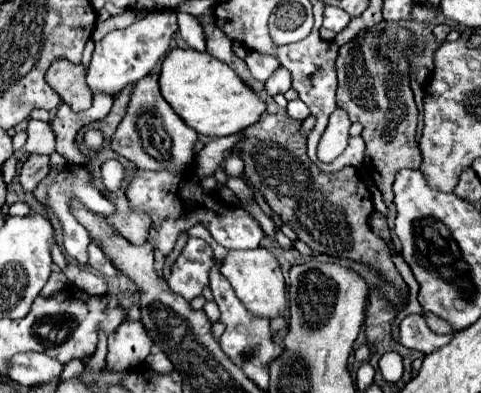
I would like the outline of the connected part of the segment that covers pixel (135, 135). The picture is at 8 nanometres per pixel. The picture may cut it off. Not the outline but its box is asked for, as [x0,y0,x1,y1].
[111,75,199,173]

